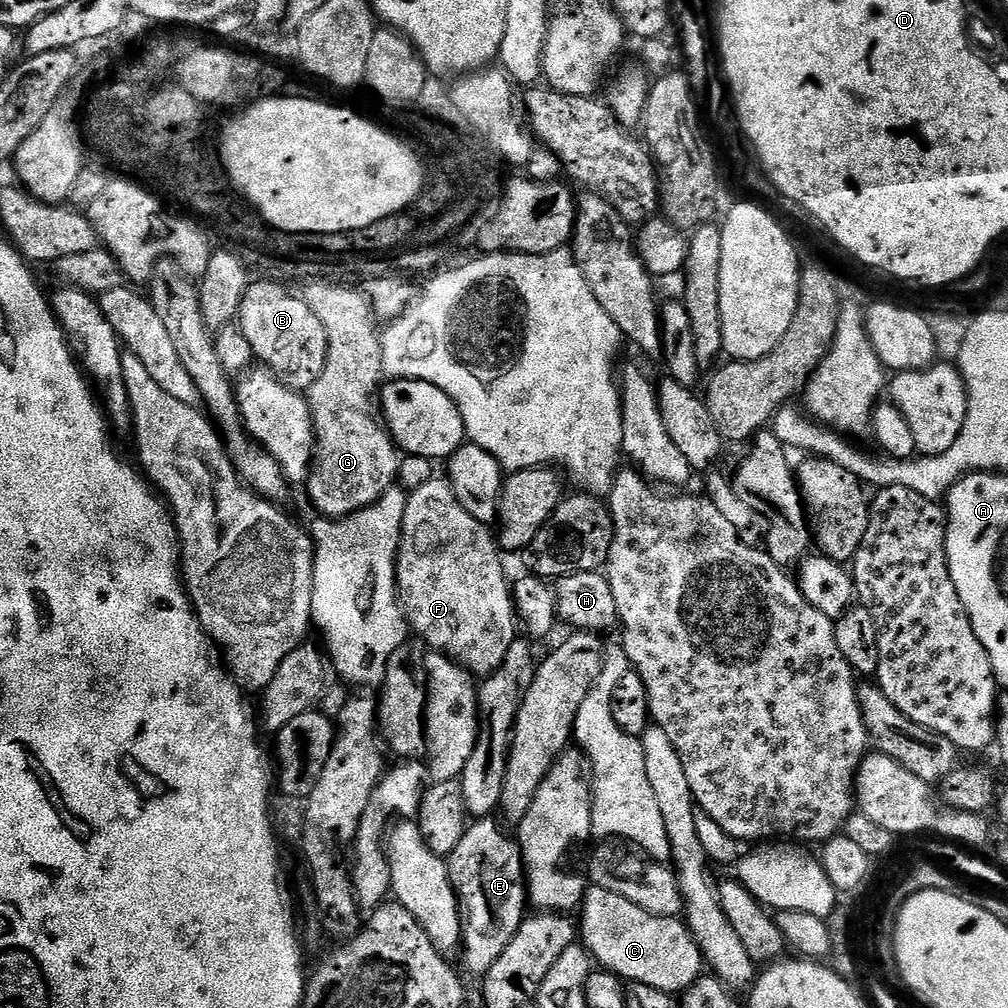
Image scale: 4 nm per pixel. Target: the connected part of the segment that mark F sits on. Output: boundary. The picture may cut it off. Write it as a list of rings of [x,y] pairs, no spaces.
[[[444,478],[427,480],[408,497],[406,514],[402,518],[400,548],[396,551],[396,591],[400,610],[411,631],[429,644],[433,653],[443,653],[467,669],[473,677],[485,678],[502,666],[503,658],[517,639],[518,617],[514,611],[514,596],[508,593],[504,568],[495,556],[498,544],[482,522],[470,518]]]

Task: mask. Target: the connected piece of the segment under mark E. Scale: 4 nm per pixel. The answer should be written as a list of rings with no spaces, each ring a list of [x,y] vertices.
[[[476,818],[465,827],[458,846],[447,856],[448,877],[456,898],[460,901],[460,926],[462,929],[462,953],[464,964],[476,975],[483,977],[484,973],[498,962],[498,954],[510,946],[510,938],[520,928],[526,918],[526,881],[524,879],[524,860],[520,857],[520,845],[512,840],[499,828],[492,818]]]

